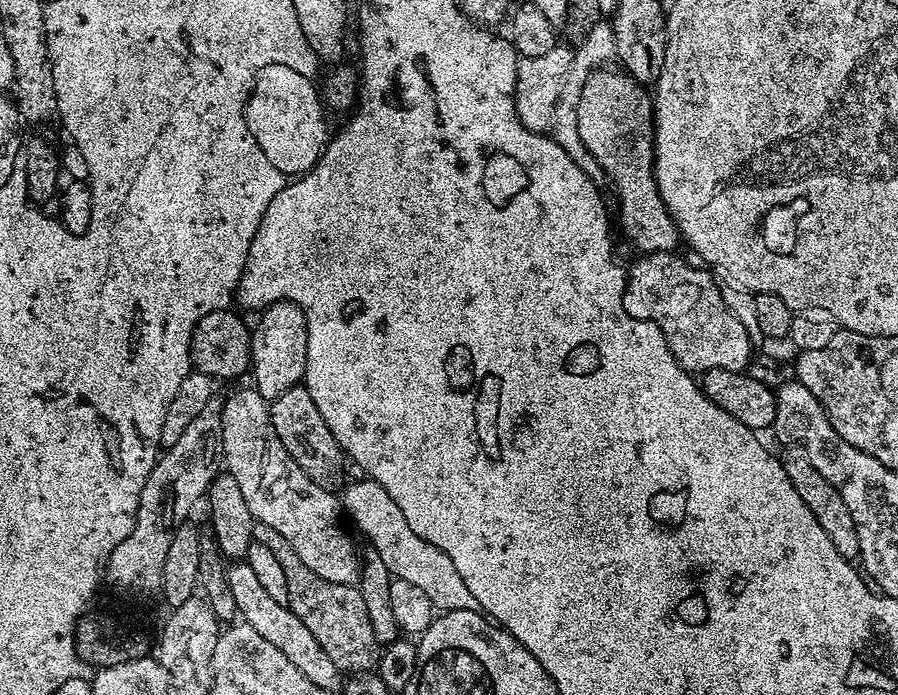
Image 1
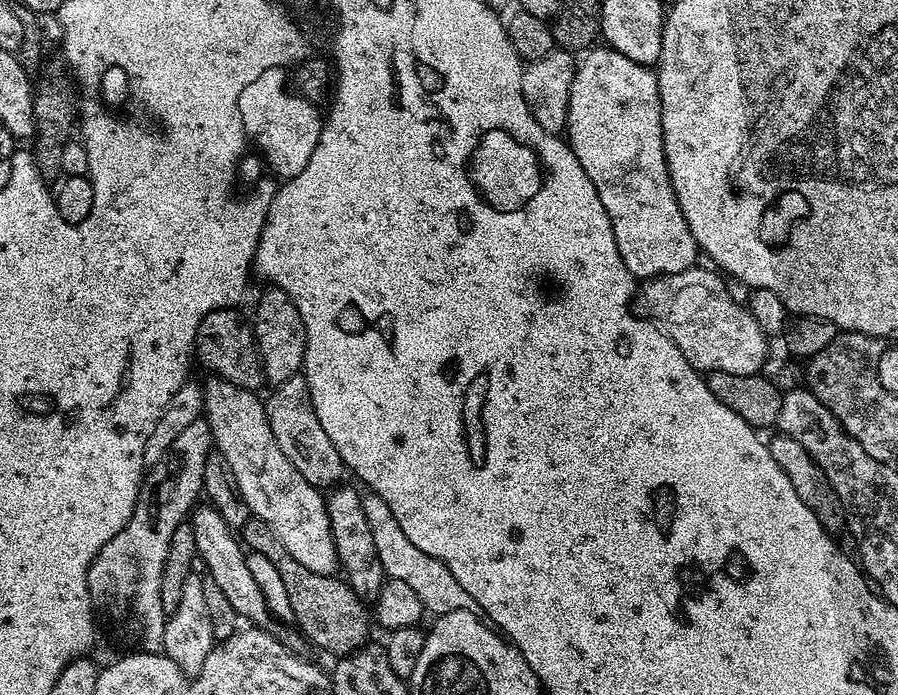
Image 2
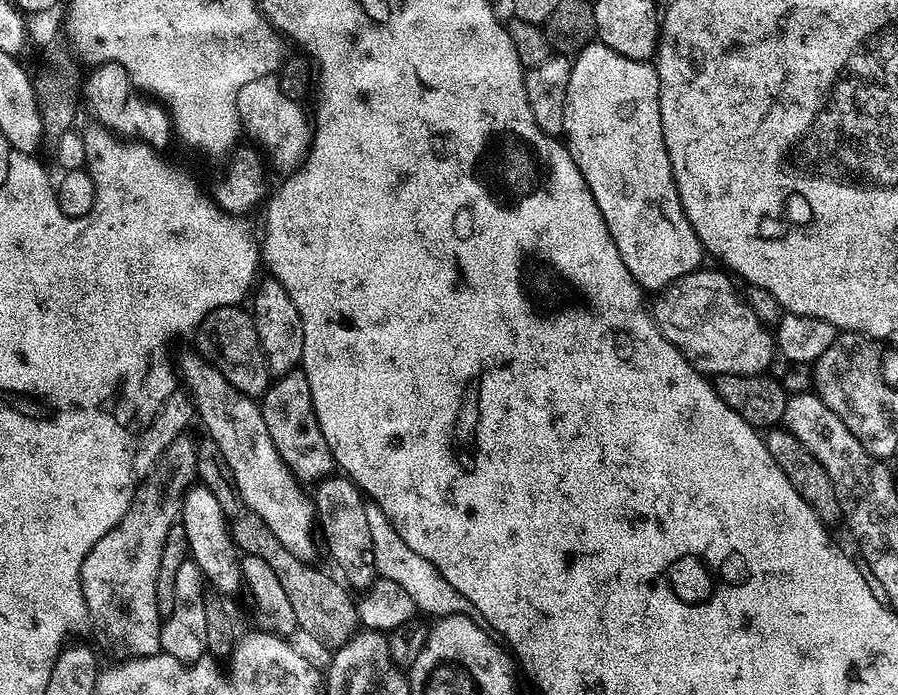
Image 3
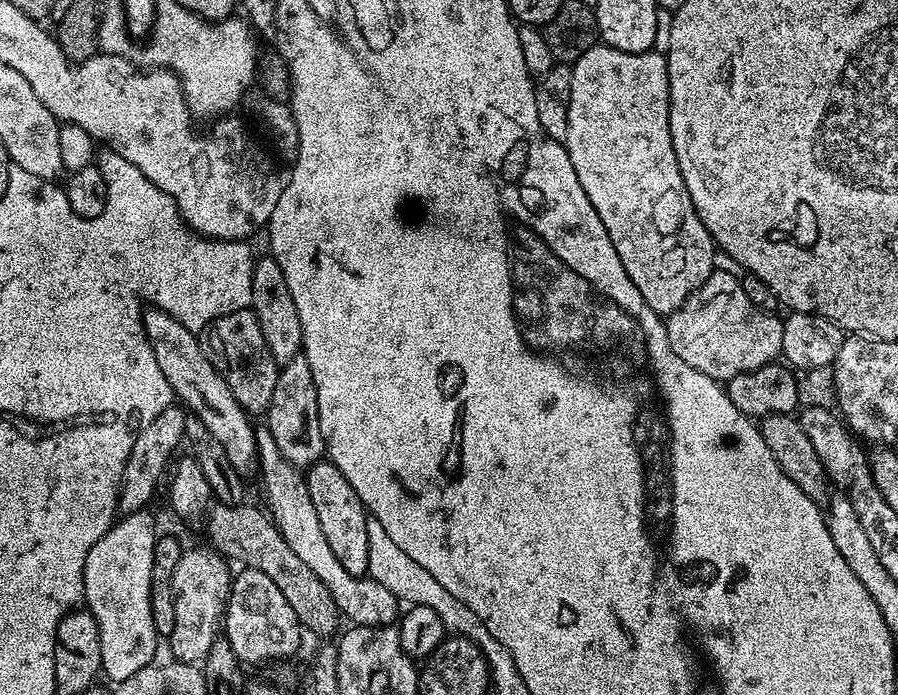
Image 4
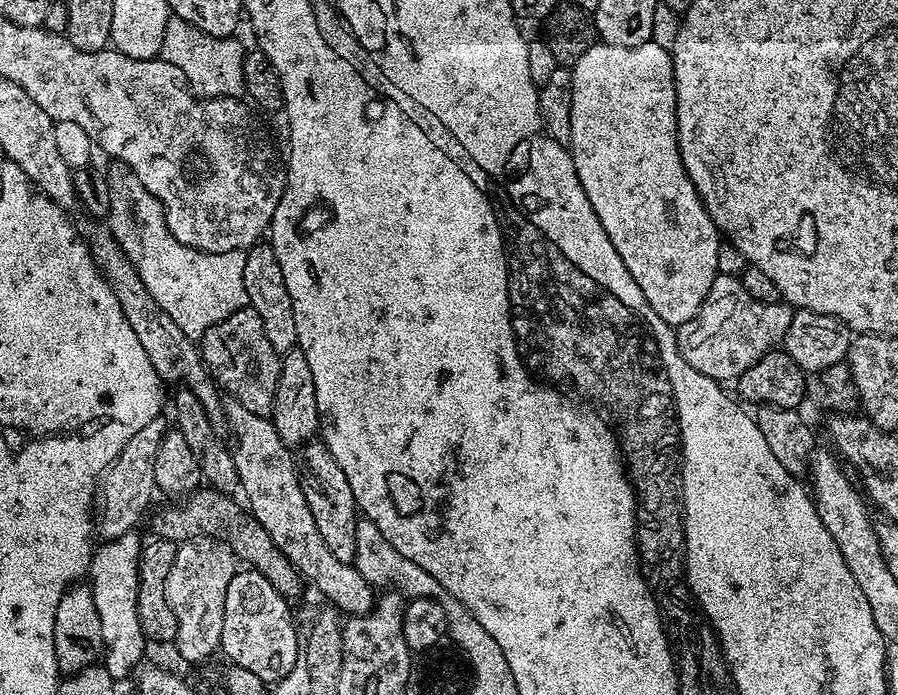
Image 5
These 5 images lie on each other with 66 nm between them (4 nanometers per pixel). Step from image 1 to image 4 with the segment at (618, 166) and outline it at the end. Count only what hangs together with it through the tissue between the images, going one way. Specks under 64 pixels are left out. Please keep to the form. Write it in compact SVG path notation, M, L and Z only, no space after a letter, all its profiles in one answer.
M597 43L595 48L586 50L571 65L572 81L570 82L570 114L566 122L566 138L562 142L570 154L570 162L574 162L574 174L578 174L578 182L582 182L582 190L586 190L586 198L598 210L598 218L602 218L602 226L606 226L606 234L610 234L610 242L614 242L614 250L618 250L618 258L622 258L622 266L626 266L626 274L638 286L638 294L646 298L650 310L654 310L662 318L666 318L674 310L686 302L686 298L710 278L717 267L718 249L712 235L702 226L702 218L694 210L694 202L690 202L690 190L686 190L686 182L682 182L682 170L678 170L678 154L674 154L674 142L670 138L670 102L668 101L668 61L665 53L655 50L646 52L623 52L617 48L609 48L607 44Z

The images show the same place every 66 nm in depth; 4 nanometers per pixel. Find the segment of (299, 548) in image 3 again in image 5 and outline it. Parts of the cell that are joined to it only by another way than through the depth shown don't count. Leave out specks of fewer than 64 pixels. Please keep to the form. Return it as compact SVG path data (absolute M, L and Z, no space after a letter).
M107 231L100 232L90 240L90 251L92 261L96 263L96 269L116 296L118 306L122 308L122 314L126 314L126 322L130 322L130 330L134 330L138 342L142 342L142 350L146 350L150 358L150 366L154 366L161 381L169 385L172 383L172 386L182 382L183 387L190 389L197 395L198 402L202 402L210 422L217 426L223 425L225 418L222 392L204 366L197 341L193 337L182 334L178 322L171 320L162 310L162 306L158 306L158 302L150 298L150 290L146 290L142 278L130 262L121 241L114 239Z

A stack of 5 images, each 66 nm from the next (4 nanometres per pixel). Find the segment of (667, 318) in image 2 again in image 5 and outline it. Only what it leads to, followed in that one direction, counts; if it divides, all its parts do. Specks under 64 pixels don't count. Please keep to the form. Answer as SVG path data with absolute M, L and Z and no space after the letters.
M717 275L698 314L690 322L679 325L675 334L682 358L686 358L694 370L717 382L732 382L750 370L758 358L783 345L786 330L790 330L794 309L791 304L783 302L758 302L758 298L750 298L750 294L746 294L735 275L724 275Z

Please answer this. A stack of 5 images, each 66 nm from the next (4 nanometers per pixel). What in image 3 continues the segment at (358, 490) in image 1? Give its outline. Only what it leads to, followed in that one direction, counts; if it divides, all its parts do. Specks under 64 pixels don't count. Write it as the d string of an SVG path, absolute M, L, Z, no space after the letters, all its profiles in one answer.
M366 503L366 519L370 521L370 542L374 542L374 562L376 571L383 579L396 582L410 596L410 602L414 602L417 613L425 617L439 618L441 616L458 616L469 611L470 605L454 586L438 574L438 570L426 558L414 554L406 542L392 528L392 523L382 514L382 510L377 504Z

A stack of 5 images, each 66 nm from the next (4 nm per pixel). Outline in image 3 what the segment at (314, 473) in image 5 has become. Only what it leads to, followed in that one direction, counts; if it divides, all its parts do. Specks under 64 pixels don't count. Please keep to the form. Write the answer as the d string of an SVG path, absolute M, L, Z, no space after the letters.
M343 474L325 476L315 488L311 497L316 506L318 532L328 543L328 552L336 563L335 571L343 577L349 589L366 590L377 580L378 573L374 562L374 542L370 542L370 521L366 519L365 497L356 483Z

